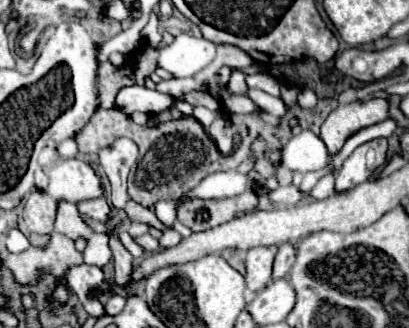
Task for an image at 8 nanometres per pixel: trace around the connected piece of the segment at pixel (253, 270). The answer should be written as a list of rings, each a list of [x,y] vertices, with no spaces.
[[[276,246],[250,248],[246,258],[246,286],[252,292],[264,290],[272,282],[272,262],[276,256]]]

